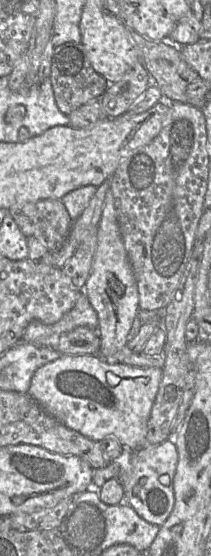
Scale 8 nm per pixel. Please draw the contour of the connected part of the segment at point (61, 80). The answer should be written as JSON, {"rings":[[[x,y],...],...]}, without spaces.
{"rings":[[[67,42],[54,48],[49,77],[59,110],[70,115],[80,106],[99,99],[107,90],[110,82],[97,73],[81,42]]]}

